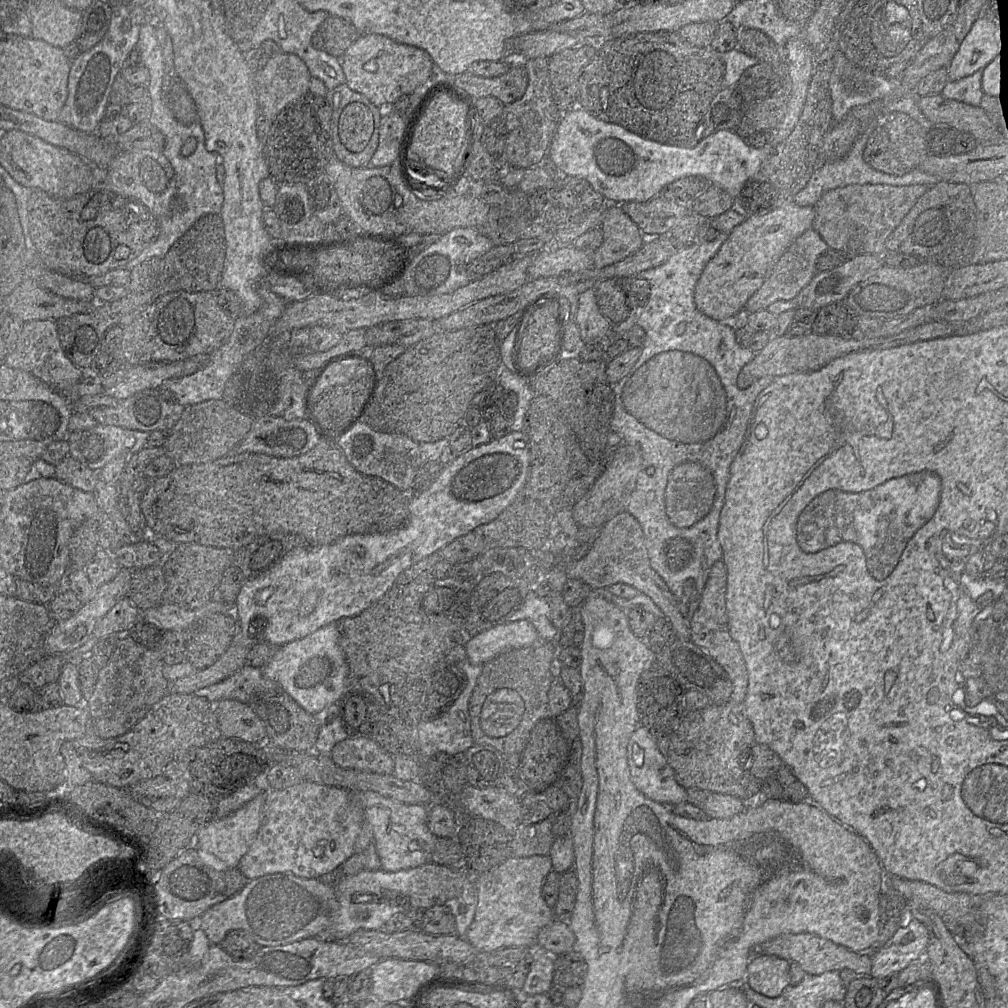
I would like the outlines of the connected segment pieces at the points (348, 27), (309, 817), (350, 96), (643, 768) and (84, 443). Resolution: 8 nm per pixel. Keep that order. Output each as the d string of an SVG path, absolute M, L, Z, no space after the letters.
M328 16L313 35L312 45L341 58L360 35L350 21L337 16Z
M303 780L283 790L266 792L263 821L238 869L248 880L274 873L293 873L300 878L319 879L355 853L355 842L365 816L352 801L351 791Z
M346 83L329 90L325 98L332 108L330 136L334 155L350 167L366 167L379 144L382 118L380 108L363 94L352 90Z
M642 725L630 737L628 766L634 785L649 799L669 807L687 801L686 789L676 781L672 767L657 746L657 738Z
M97 424L92 428L69 432L69 455L100 471L119 455L132 455L146 446L150 432Z

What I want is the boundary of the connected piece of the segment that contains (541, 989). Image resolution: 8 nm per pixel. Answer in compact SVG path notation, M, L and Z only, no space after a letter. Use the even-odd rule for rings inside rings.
M545 949L532 950L533 961L523 987L522 989L513 988L520 1001L523 1001L524 996L547 994L553 986L555 956L558 954Z

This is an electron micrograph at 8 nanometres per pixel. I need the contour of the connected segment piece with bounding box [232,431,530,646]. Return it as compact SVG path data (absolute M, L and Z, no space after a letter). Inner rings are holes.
M511 431L502 438L470 447L451 463L445 464L427 490L410 493L408 521L403 527L382 534L348 535L322 547L296 547L268 573L247 580L232 607L238 628L248 630L251 627L260 631L257 639L283 646L343 618L358 616L389 592L405 570L475 528L495 520L521 494L527 482L529 465L530 442L523 431ZM255 617L263 619L252 627Z

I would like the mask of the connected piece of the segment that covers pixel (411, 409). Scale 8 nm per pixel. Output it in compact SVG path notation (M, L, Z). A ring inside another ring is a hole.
M493 325L437 332L407 347L386 367L360 419L376 431L404 434L417 443L448 438L463 425L474 396L498 382L501 363Z

